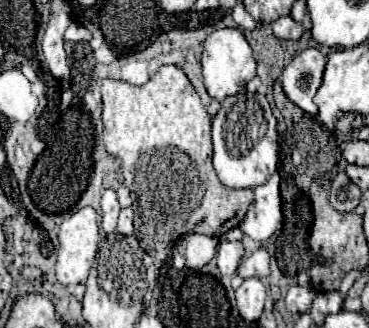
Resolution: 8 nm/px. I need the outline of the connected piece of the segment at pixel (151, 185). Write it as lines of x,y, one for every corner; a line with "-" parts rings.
162,66
142,86
104,80
102,100
104,144
122,160
124,182
134,198
134,234
152,258
164,260
178,238
198,230
210,214
219,224
216,236
242,222
254,194
230,190
218,180
212,166
212,118
180,66

